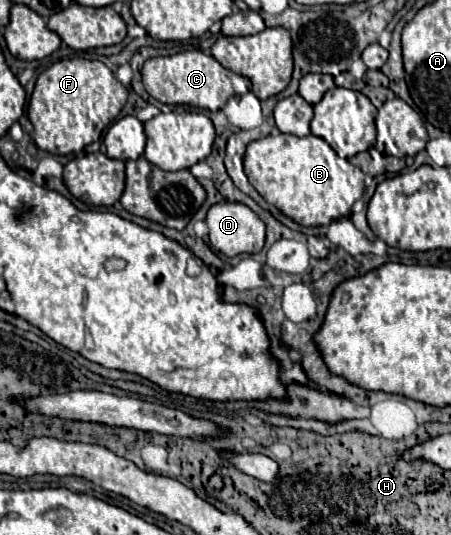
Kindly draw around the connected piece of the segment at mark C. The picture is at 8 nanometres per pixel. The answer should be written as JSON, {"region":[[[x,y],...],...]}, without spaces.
{"region":[[[202,50],[150,58],[142,66],[142,80],[144,80],[146,92],[152,98],[160,100],[162,104],[186,104],[186,106],[216,112],[224,108],[230,96],[234,96],[228,70],[220,62],[216,62],[214,56],[204,54]]]}

